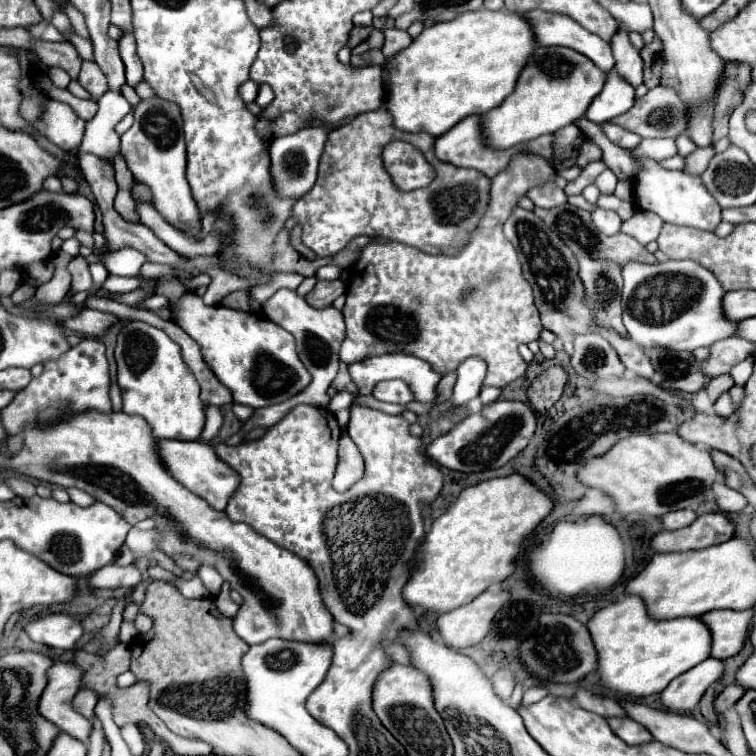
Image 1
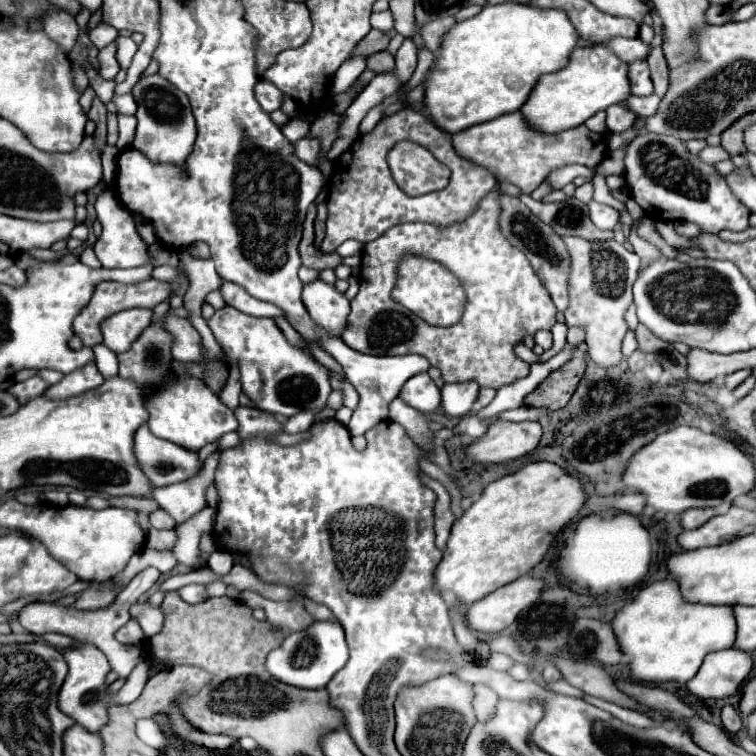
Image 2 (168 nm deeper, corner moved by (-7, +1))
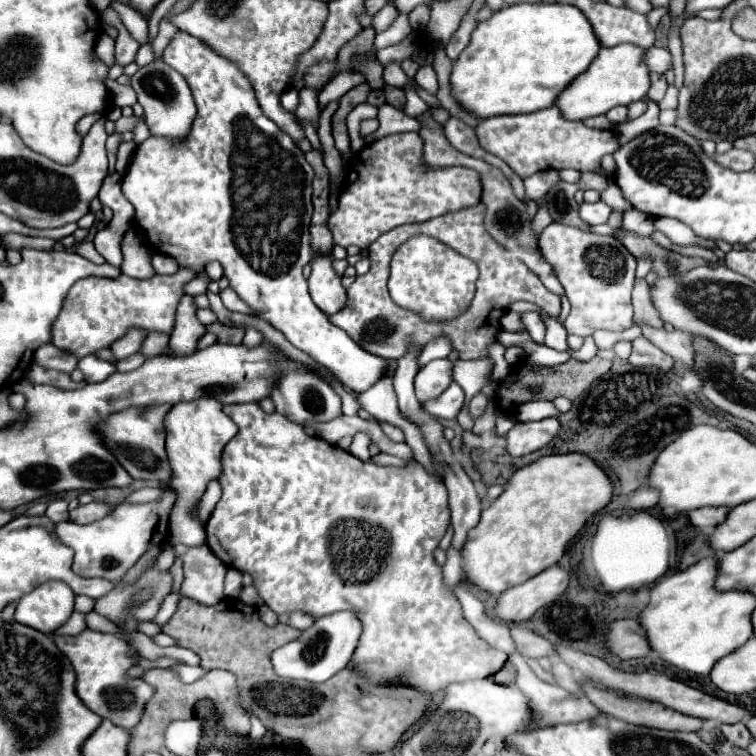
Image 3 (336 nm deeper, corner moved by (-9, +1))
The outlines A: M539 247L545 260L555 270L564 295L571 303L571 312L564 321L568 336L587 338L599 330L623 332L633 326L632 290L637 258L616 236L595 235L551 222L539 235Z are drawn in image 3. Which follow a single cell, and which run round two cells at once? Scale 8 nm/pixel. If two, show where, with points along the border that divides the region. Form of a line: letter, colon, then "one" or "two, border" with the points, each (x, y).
A: one

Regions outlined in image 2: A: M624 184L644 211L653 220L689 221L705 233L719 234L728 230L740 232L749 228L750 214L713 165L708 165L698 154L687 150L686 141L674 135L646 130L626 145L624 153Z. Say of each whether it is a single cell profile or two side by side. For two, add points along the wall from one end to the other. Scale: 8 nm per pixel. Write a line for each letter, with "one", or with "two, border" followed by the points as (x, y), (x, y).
A: one

